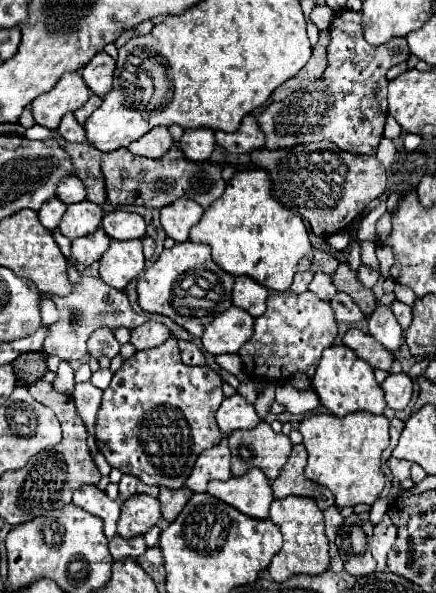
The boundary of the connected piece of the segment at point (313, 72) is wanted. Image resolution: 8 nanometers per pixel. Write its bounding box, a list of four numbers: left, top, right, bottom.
[271,31,330,101]

